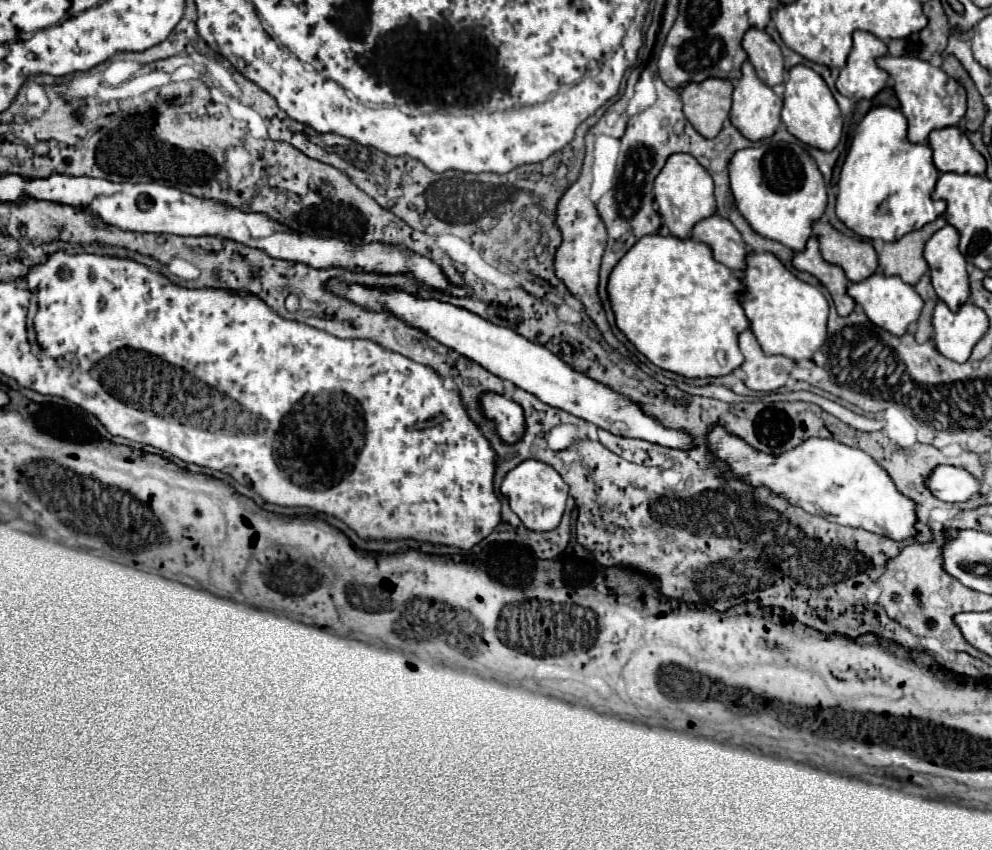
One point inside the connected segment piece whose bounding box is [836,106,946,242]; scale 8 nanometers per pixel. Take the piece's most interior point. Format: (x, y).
(911, 175)

